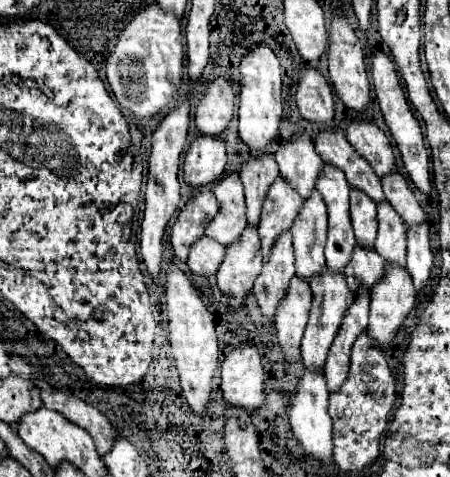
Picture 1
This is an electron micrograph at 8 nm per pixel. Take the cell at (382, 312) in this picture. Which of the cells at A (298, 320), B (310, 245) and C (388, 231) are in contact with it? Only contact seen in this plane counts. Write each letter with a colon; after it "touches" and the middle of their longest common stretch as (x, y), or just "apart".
A: apart
B: apart
C: touches (394, 264)

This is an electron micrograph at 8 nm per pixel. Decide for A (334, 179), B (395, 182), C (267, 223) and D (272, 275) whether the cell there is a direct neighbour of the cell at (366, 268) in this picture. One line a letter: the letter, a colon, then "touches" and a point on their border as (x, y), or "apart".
A: touches (351, 256)
B: apart
C: apart
D: apart

